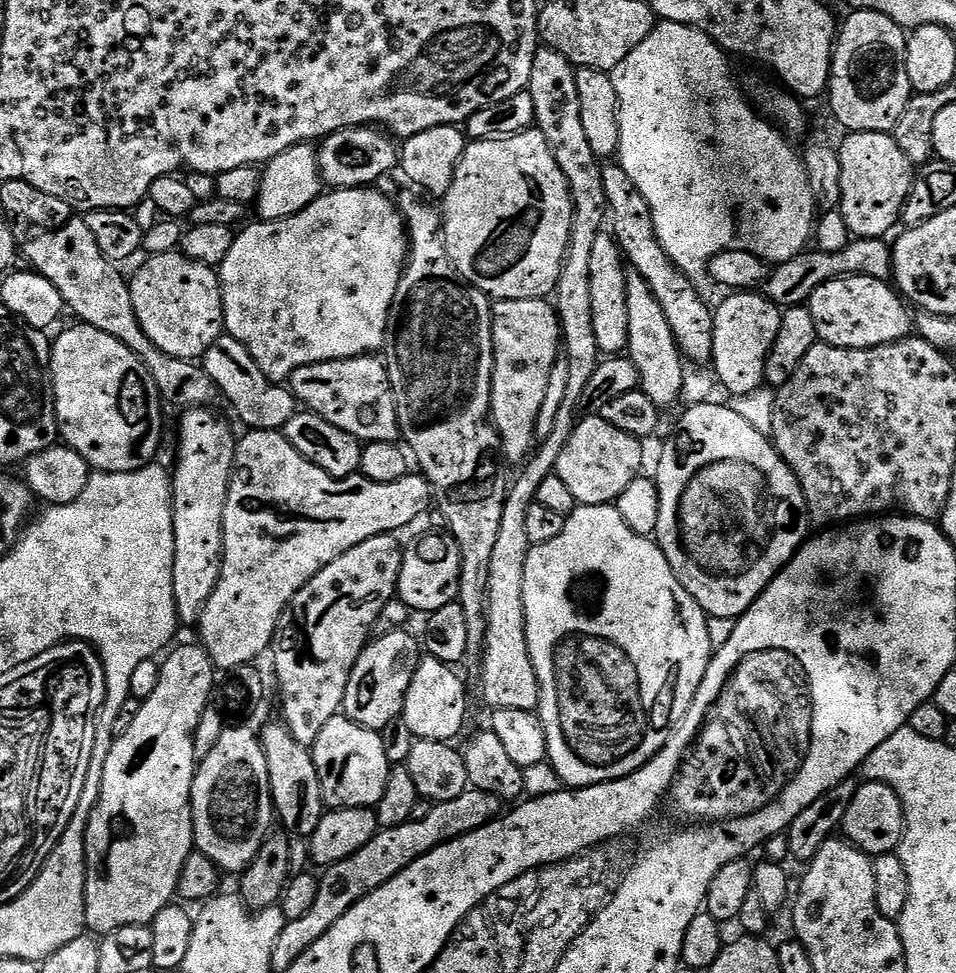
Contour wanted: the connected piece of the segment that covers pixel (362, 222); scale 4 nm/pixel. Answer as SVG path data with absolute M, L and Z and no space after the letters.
M375 187L367 188L337 188L325 191L317 200L310 202L306 210L281 220L260 220L252 224L243 233L237 235L234 246L230 246L230 254L218 266L220 283L224 289L224 327L227 335L242 342L246 350L250 350L250 358L275 384L284 384L302 366L321 364L331 360L345 360L355 356L376 354L383 349L384 335L388 332L388 315L392 312L394 294L400 285L400 277L406 267L406 245L408 234L406 221L400 215L400 209L395 199L391 200L384 192L375 192Z

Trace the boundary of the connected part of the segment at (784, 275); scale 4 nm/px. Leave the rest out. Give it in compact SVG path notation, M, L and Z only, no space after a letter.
M853 239L846 250L822 252L805 250L799 256L790 258L784 264L775 265L768 277L766 295L769 300L779 304L781 309L795 308L803 305L822 286L831 280L841 280L843 276L869 276L879 280L888 280L892 275L892 250L883 239Z

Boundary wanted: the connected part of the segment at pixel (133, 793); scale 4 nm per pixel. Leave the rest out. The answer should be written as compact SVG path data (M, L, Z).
M199 643L175 648L163 657L154 694L142 701L134 722L130 722L130 730L115 737L110 754L106 754L98 802L90 814L84 839L88 859L84 878L84 923L92 934L151 925L152 919L167 904L173 903L182 866L186 866L186 858L194 850L192 783L198 767L194 734L202 714L210 706L211 700L208 699L212 696L218 669L208 651Z

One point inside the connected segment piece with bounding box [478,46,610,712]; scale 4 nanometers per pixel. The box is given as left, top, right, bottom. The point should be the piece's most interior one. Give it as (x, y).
(508, 680)

